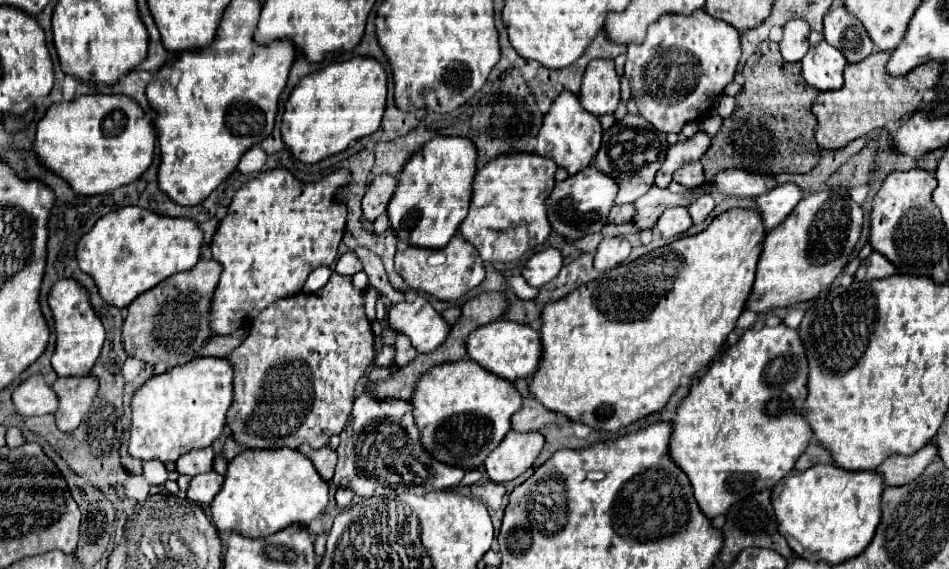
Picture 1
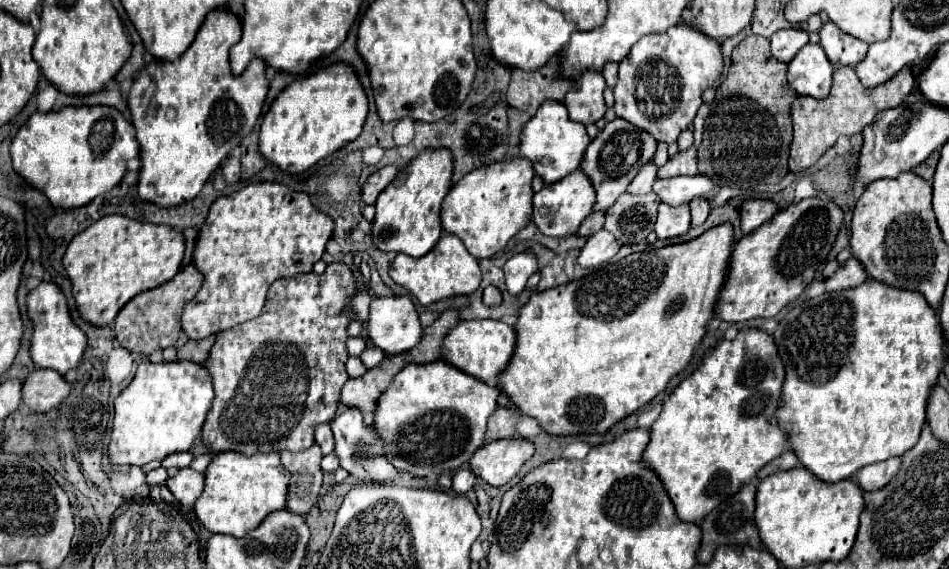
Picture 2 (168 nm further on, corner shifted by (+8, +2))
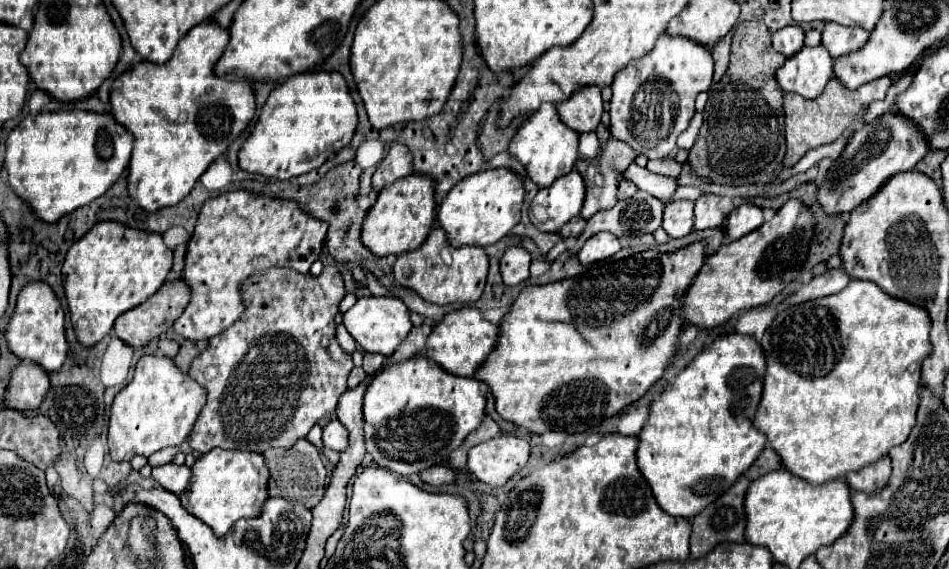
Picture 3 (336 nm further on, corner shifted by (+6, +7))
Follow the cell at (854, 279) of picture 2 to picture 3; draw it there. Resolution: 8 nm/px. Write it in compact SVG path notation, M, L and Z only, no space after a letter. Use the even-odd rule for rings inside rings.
M831 269L831 271L825 271L823 275L817 275L813 277L807 285L803 285L797 293L791 295L789 303L791 305L797 305L797 303L803 303L803 301L811 301L815 297L827 297L831 293L839 293L841 289L845 289L845 285L849 283L851 279L847 277L845 269Z

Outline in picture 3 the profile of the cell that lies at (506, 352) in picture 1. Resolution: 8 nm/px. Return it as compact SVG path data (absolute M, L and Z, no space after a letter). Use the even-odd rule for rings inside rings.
M463 307L447 313L431 331L425 345L425 355L433 359L439 367L453 375L473 377L477 367L485 361L485 357L493 351L499 335L499 325L489 323L481 317L481 311L475 307Z

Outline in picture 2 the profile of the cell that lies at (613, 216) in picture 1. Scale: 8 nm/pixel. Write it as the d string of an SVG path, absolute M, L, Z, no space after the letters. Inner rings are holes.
M593 212L593 214L589 214L585 220L583 220L583 224L581 224L581 228L579 228L579 236L591 236L591 234L595 234L597 230L601 230L603 228L603 222L605 222L605 212Z

